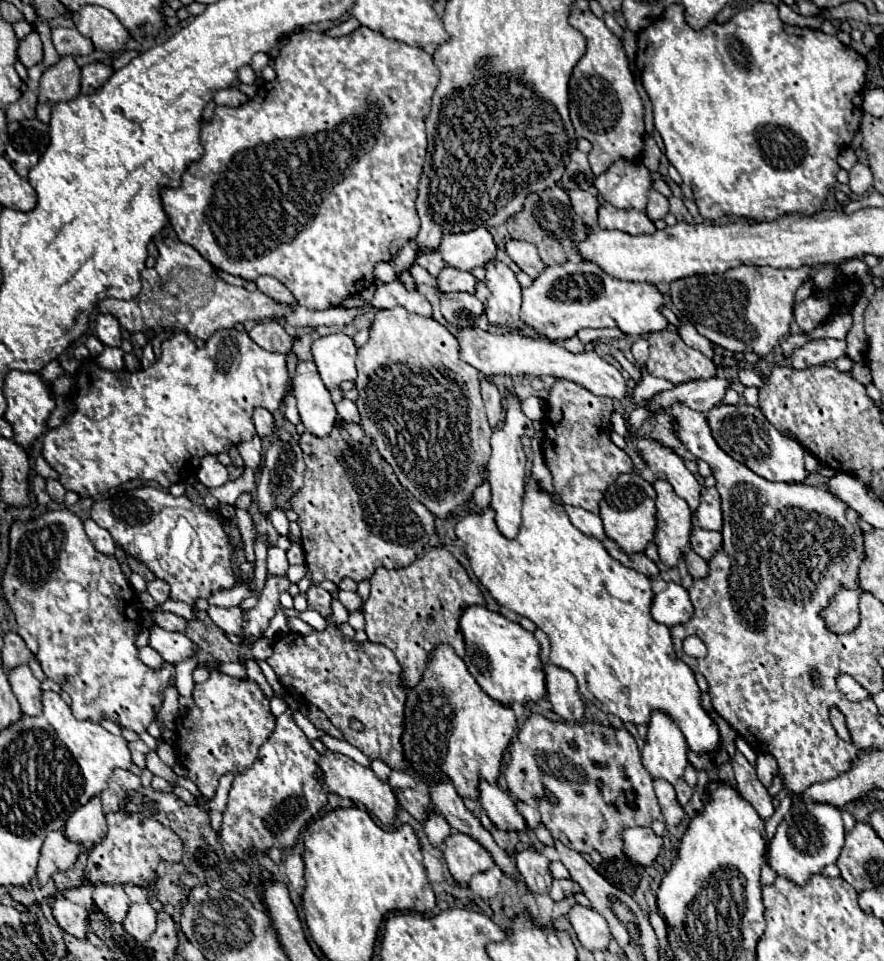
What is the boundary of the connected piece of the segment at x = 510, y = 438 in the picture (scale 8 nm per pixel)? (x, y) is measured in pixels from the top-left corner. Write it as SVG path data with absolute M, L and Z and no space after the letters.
M512 391L508 397L508 409L506 409L506 421L492 433L492 455L488 461L488 481L492 487L492 499L490 499L490 509L494 511L494 521L498 531L506 539L514 539L520 529L520 507L522 507L522 497L524 497L524 485L526 485L526 455L520 445L520 435L530 435L534 433L532 421L522 413L520 399Z

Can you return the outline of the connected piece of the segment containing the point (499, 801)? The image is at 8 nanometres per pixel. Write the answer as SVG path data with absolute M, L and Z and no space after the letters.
M480 781L480 803L486 811L486 815L492 819L492 823L502 831L516 831L524 833L528 831L528 825L520 811L516 809L510 795L506 795L496 785L490 785L488 781Z

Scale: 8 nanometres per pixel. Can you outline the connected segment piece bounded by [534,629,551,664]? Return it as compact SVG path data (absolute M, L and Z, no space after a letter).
M536 629L536 631L534 632L534 635L541 644L541 653L540 653L541 661L542 663L546 664L550 662L550 659L549 659L549 654L551 651L550 641L548 640L548 637L546 636L546 634L540 629Z

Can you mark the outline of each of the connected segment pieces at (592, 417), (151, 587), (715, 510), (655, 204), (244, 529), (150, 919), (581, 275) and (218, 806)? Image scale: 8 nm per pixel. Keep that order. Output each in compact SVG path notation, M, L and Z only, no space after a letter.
M556 381L550 389L548 411L542 419L546 425L542 453L552 471L556 493L564 503L582 507L590 513L598 513L604 491L620 473L632 473L630 457L618 449L608 435L612 411L610 397L594 395L574 381Z
M154 579L148 583L148 593L154 597L154 601L158 605L162 605L164 601L168 601L168 595L170 595L170 585L162 579Z
M704 487L700 493L700 505L694 513L696 525L708 531L722 531L722 509L716 487Z
M650 189L646 215L650 217L650 221L658 221L658 219L664 219L666 213L668 213L668 199L662 193L658 193L656 189Z
M236 508L235 523L244 542L244 552L246 559L248 561L255 561L255 529L252 517L246 510Z
M134 903L122 925L136 941L146 941L156 929L156 911L150 903Z
M584 261L546 267L540 277L534 279L532 287L524 289L520 317L528 327L550 341L564 341L584 327L618 327L624 335L662 331L668 327L668 319L660 311L662 307L664 295L656 285L618 281L604 269L598 269L598 265Z
M226 773L226 775L224 775L224 781L222 781L222 783L220 783L220 787L218 787L216 797L214 797L214 799L210 799L208 803L198 803L198 807L202 807L204 811L220 811L220 813L222 813L222 811L226 809L228 789L230 789L232 781L234 781L234 773Z

